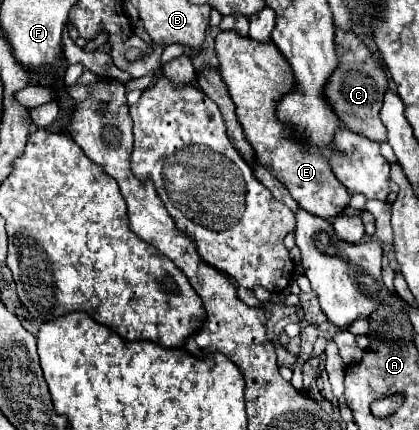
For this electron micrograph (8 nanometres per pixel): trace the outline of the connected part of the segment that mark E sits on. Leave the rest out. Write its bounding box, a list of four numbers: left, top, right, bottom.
[215,30,351,218]

